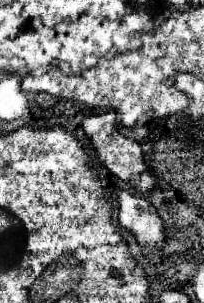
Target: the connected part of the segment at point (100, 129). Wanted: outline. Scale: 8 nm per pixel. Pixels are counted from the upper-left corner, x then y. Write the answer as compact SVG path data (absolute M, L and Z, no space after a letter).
M105 112L105 114L97 114L97 116L87 116L82 121L83 132L91 142L91 148L97 152L99 162L117 178L121 178L123 182L129 182L133 188L137 190L149 190L155 180L145 174L147 166L145 166L145 158L141 152L141 146L135 140L125 138L123 134L119 134L117 130L117 116L115 112Z

